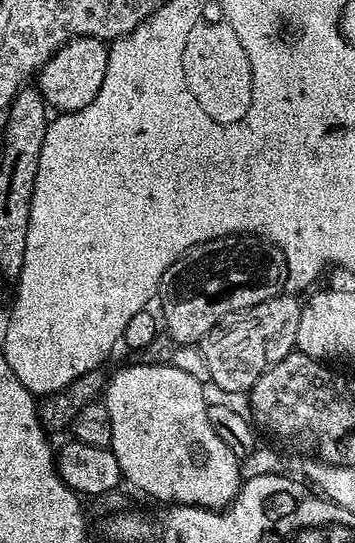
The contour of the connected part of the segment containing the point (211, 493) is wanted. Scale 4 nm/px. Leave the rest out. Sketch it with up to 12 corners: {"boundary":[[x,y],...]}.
{"boundary":[[174,365],[108,374],[122,478],[166,505],[225,509],[240,458]]}

